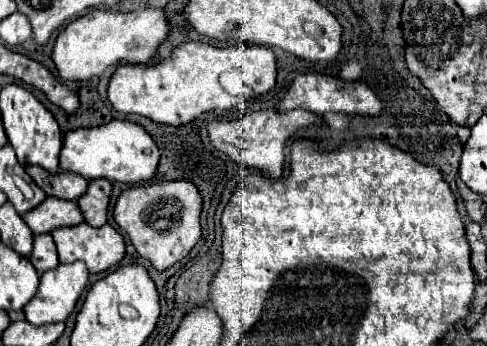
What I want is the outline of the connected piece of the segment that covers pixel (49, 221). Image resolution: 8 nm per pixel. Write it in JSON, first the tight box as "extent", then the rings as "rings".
{"extent":[23,197,85,235],"rings":[[[47,197],[45,203],[41,203],[41,207],[35,207],[33,211],[25,213],[23,221],[35,235],[39,235],[39,233],[51,233],[53,229],[59,227],[75,227],[85,219],[75,201]]]}

